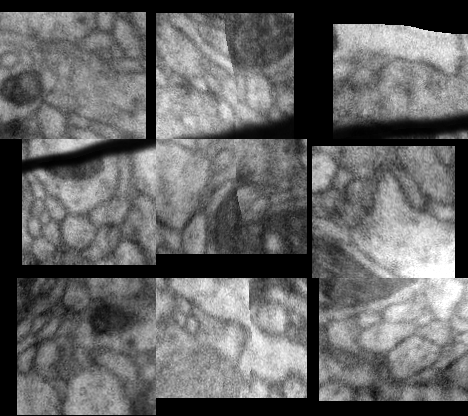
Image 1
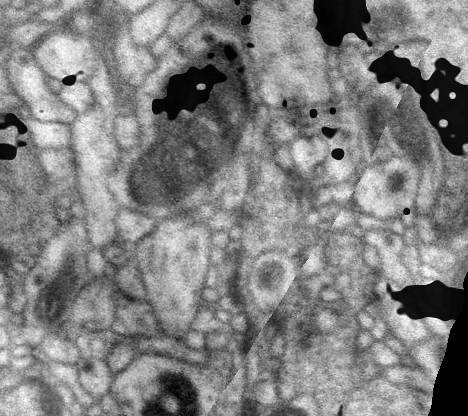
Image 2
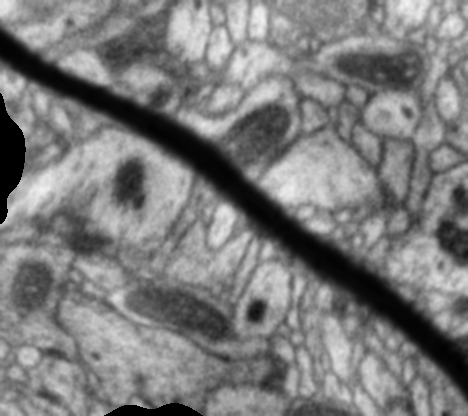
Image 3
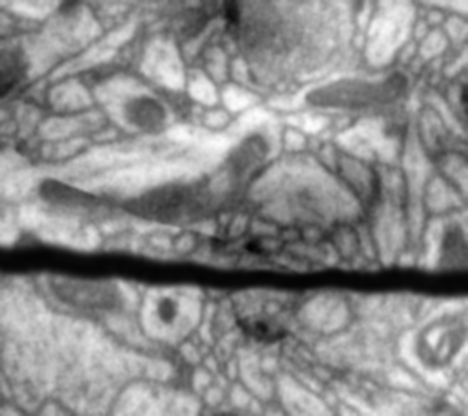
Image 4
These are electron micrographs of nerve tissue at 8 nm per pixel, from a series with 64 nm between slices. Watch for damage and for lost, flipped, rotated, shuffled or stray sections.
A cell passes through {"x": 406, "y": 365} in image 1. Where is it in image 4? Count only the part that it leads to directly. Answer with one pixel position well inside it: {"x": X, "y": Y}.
{"x": 70, "y": 95}

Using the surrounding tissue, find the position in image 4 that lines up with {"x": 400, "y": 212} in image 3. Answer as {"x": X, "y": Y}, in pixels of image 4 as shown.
{"x": 398, "y": 260}

